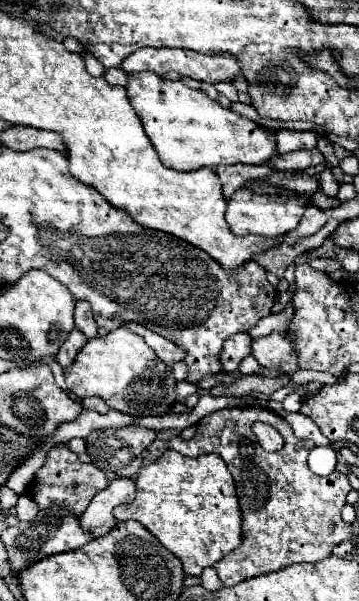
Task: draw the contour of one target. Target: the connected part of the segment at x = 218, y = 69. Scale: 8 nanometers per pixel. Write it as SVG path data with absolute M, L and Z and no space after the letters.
M139 49L135 53L131 53L131 57L127 57L121 65L121 69L125 73L139 73L139 71L151 71L155 75L165 75L169 71L177 71L183 77L191 77L195 81L205 81L205 83L219 83L219 81L229 81L235 75L241 75L239 63L235 61L235 57L227 57L227 55L199 55L195 51L185 51L185 49Z

